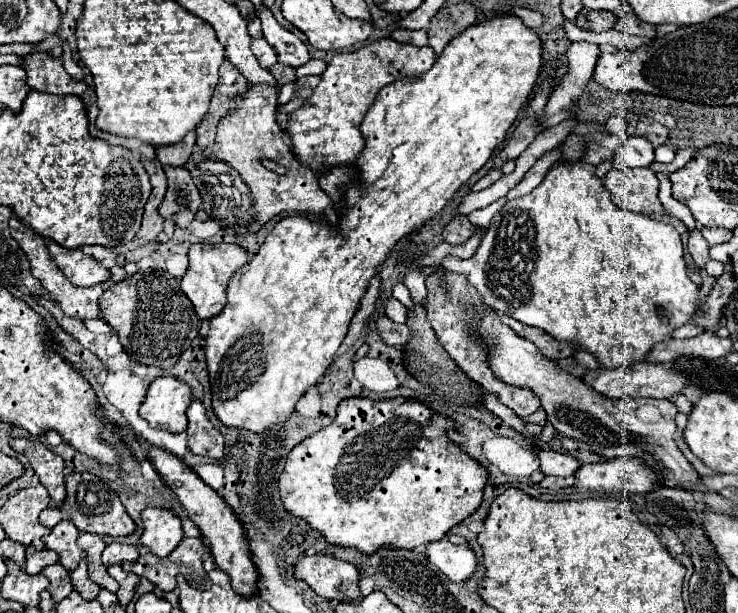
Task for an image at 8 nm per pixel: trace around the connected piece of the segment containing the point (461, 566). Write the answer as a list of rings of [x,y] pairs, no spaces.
[[[447,538],[427,546],[427,560],[453,584],[467,584],[477,570],[477,556],[469,546],[455,546]]]

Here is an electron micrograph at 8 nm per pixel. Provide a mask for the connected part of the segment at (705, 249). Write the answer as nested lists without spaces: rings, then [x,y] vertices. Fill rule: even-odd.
[[[699,228],[691,230],[691,236],[689,236],[689,254],[693,256],[693,260],[695,260],[695,264],[699,268],[705,268],[705,264],[709,262],[709,244],[703,238]]]

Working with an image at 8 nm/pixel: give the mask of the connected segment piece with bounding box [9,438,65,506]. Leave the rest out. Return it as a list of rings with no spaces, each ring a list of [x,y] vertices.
[[[11,438],[9,444],[23,452],[27,460],[31,462],[35,474],[39,476],[41,484],[49,490],[51,500],[61,506],[65,500],[65,474],[63,474],[63,458],[47,450],[47,446],[41,440],[27,440],[27,438]]]

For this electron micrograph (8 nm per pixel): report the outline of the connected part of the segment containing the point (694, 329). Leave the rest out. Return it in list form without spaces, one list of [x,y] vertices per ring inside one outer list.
[[[685,324],[677,332],[673,332],[673,336],[675,338],[693,338],[693,336],[703,334],[703,332],[705,332],[705,328],[699,328],[697,324]]]

